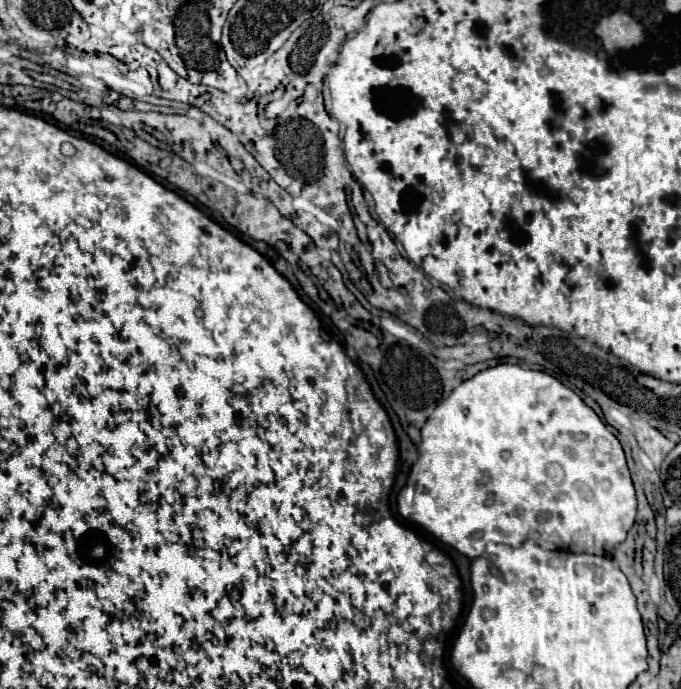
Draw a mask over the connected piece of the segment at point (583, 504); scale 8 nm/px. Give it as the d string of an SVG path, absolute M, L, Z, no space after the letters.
M499 363L495 367L489 367L485 371L479 371L475 377L463 381L453 393L437 405L437 409L429 415L427 423L421 429L421 443L419 443L419 459L411 467L407 485L397 495L397 509L401 517L407 521L413 521L421 527L425 527L429 533L433 533L441 543L455 547L459 553L467 555L469 559L475 559L483 553L483 547L487 541L505 543L511 547L521 545L523 541L531 539L541 549L559 549L559 551L571 551L571 553L593 553L593 555L609 555L615 545L623 543L627 537L627 531L631 529L635 521L635 487L625 463L625 453L617 437L609 431L609 427L601 421L601 417L585 405L585 401L569 387L565 387L555 377L547 375L545 371L525 369L515 363Z

